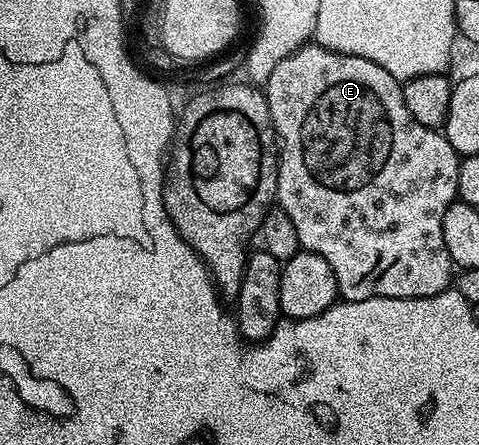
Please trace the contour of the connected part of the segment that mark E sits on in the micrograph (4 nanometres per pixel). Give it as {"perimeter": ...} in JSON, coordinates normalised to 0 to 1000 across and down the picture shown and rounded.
{"perimeter":[[[645,97],[608,119],[597,133],[589,133],[580,151],[572,151],[547,207],[559,220],[568,288],[576,292],[580,310],[574,449],[582,470],[605,483],[605,494],[622,519],[628,562],[672,573],[672,582],[689,591],[689,609],[697,609],[704,661],[722,676],[754,676],[775,667],[896,667],[937,647],[948,631],[948,598],[939,582],[939,564],[931,564],[923,492],[944,454],[954,449],[960,429],[965,355],[948,339],[948,330],[939,330],[925,297],[881,285],[881,276],[873,276],[873,267],[864,267],[856,249],[848,249],[837,184],[829,182],[823,169],[814,169],[814,160],[806,160],[772,133],[701,119],[676,110],[662,97]]]}

